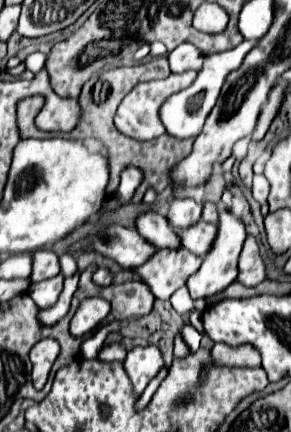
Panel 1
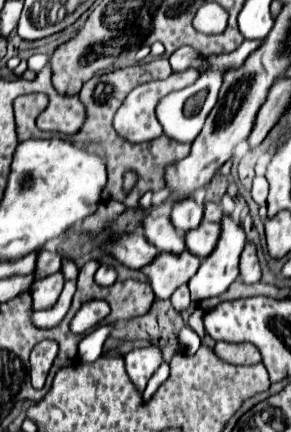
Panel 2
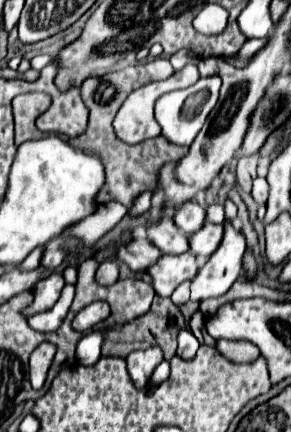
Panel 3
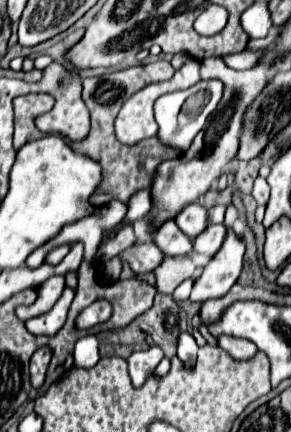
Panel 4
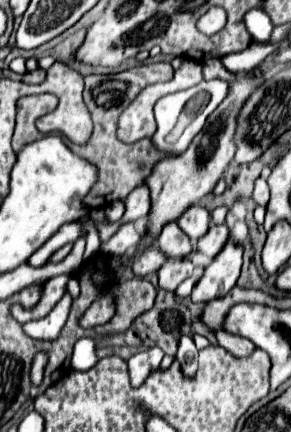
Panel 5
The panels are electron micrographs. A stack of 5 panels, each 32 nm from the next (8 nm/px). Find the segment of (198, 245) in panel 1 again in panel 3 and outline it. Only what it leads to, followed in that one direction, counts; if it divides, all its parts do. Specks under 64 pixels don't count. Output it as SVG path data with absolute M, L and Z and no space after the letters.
M206 222L204 228L200 228L200 232L194 232L192 236L188 236L190 252L196 254L199 268L208 261L208 256L212 256L212 252L218 248L218 244L222 240L222 234L224 234L222 224Z

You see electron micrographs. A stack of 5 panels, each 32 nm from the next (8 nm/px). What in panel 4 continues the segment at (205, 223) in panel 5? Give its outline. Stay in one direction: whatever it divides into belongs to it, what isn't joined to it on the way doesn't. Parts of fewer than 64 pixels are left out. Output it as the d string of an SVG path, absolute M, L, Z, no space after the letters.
M198 202L196 204L188 204L188 208L182 208L182 212L176 214L174 222L180 226L180 230L186 236L194 238L208 226L208 212Z

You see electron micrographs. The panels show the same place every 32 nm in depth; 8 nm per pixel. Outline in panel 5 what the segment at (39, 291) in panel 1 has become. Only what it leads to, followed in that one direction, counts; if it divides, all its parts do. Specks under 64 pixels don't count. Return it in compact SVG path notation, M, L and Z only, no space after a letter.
M62 274L62 276L54 276L50 280L46 280L42 284L42 296L40 296L40 302L36 306L32 306L30 310L26 308L20 308L18 310L18 320L20 324L24 322L30 322L30 320L38 320L38 318L44 318L54 306L56 302L62 298L62 294L66 292L66 282L68 282L68 276Z

